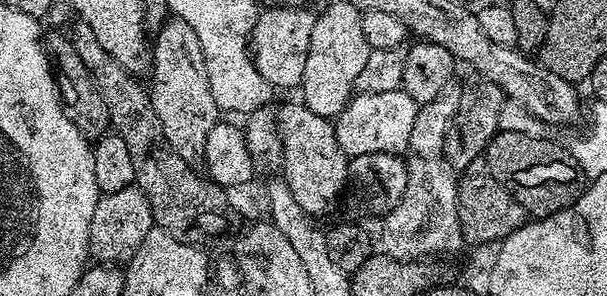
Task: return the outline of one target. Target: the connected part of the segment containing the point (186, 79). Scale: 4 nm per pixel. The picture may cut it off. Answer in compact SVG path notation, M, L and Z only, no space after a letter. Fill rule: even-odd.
M171 18L153 36L150 49L149 91L153 110L157 110L167 145L187 164L198 165L203 160L205 142L213 126L221 120L219 107L217 102L213 102L213 94L209 90L209 74L205 70L201 42L197 42L197 34L193 34L189 22Z

